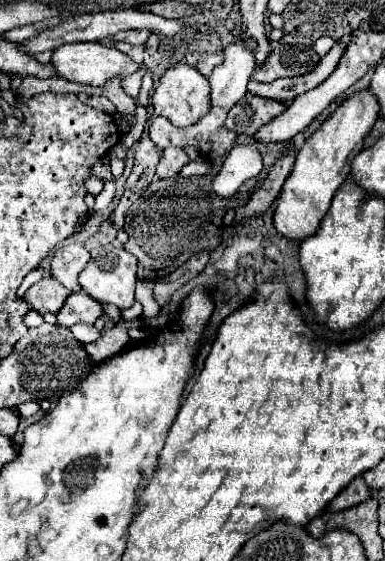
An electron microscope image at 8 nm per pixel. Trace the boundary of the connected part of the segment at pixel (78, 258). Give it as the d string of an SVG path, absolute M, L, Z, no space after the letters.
M71 248L63 254L55 254L51 260L51 276L61 282L71 292L81 292L83 288L77 282L77 276L85 268L89 260L89 252L83 248Z

